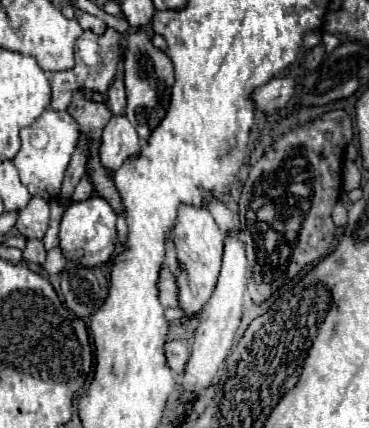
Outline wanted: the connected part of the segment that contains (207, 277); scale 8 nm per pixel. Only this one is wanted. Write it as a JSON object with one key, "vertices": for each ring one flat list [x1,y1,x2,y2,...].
{"vertices":[[182,203,178,207,178,219,176,219,174,229,172,229,172,241,174,241,174,247,176,247,176,259,182,267,180,275,176,277,178,305,184,311,184,315,188,319,192,319,208,303,208,299,214,291,214,283,218,279,218,271,220,271,220,263,222,263,224,235,218,229,218,225,216,225,212,213,208,211,208,207,204,207,204,205,194,207,194,205]]}

